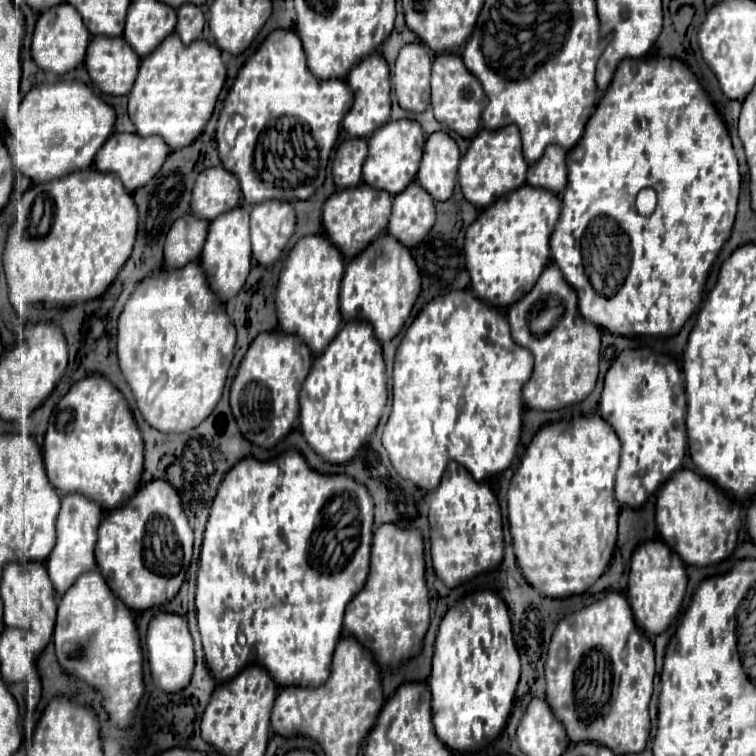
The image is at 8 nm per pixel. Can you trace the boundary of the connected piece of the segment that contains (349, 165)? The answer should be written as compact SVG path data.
M363 139L343 141L333 159L333 181L339 189L349 189L361 183L361 169L367 157L367 143Z

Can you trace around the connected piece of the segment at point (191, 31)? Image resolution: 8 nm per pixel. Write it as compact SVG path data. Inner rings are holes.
M183 5L183 9L177 9L177 29L175 33L181 37L181 41L185 45L193 43L195 39L201 37L205 19L203 19L203 11L197 5Z

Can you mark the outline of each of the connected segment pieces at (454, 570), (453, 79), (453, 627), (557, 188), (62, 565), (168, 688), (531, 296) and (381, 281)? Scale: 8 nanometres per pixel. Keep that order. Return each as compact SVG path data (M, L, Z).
M455 461L449 463L437 491L431 493L429 523L433 569L447 587L453 589L479 573L493 571L503 561L503 527L497 497Z
M449 53L435 57L431 73L431 105L435 119L439 123L445 123L451 131L461 135L463 139L473 139L475 133L481 129L481 113L487 105L487 97L479 81L463 65L461 57Z
M491 591L473 593L455 603L443 617L435 641L429 687L433 695L433 725L439 741L451 751L473 753L499 737L509 719L519 681L519 653L515 649L511 619L503 599Z
M549 145L543 157L529 165L527 171L527 185L547 189L559 195L567 185L567 165L565 165L567 151L559 145Z
M73 493L61 499L61 511L57 517L57 545L45 563L51 583L55 585L57 597L61 597L81 573L87 573L97 567L93 549L97 543L97 529L99 529L101 519L103 519L103 509L95 505L93 501L87 501L83 495Z
M173 613L157 615L147 629L147 651L149 651L151 675L157 687L161 687L165 693L179 693L189 685L195 667L195 653L185 617Z
M557 265L545 267L537 285L521 301L509 307L507 321L517 345L529 349L535 357L531 379L523 387L525 405L539 411L555 411L581 403L593 389L599 373L601 331L581 317L577 293L567 285Z
M383 233L363 253L347 261L341 285L341 313L345 321L367 321L373 327L377 341L385 343L391 341L405 325L419 291L421 277L411 251L389 233Z

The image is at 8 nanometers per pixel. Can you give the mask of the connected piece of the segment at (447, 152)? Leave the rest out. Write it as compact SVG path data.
M443 131L429 135L429 139L425 141L417 183L435 201L447 201L453 195L459 157L461 153L457 143Z

